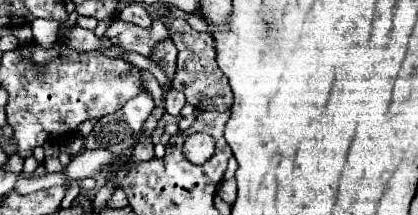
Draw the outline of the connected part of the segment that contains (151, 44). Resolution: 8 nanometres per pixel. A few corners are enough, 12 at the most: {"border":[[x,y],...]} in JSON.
{"border":[[160,17],[148,29],[114,19],[108,39],[124,51],[152,57],[158,43],[170,39]]}

